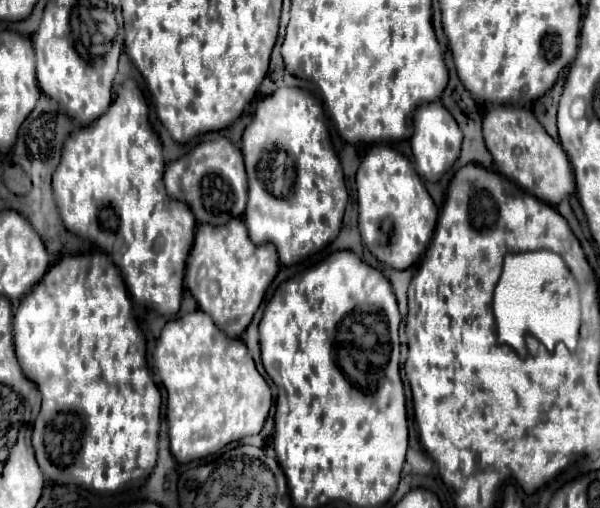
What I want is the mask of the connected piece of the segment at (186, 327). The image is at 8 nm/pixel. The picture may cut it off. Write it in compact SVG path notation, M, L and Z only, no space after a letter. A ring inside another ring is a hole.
M195 310L195 312L189 312L177 320L169 320L159 336L159 342L157 342L157 348L153 352L153 358L155 358L155 368L159 372L159 378L163 382L163 386L167 388L167 424L169 424L169 440L171 440L171 454L175 456L177 462L191 462L191 460L199 460L199 458L205 458L209 454L215 454L217 450L221 450L225 444L229 442L235 442L235 440L241 440L243 436L251 436L251 434L257 434L261 432L263 424L265 424L265 418L269 414L269 408L271 408L271 388L269 384L265 382L265 378L257 372L255 368L255 362L253 358L247 354L247 346L239 340L239 338L229 338L227 334L223 334L211 320L209 314L201 312L201 310Z

